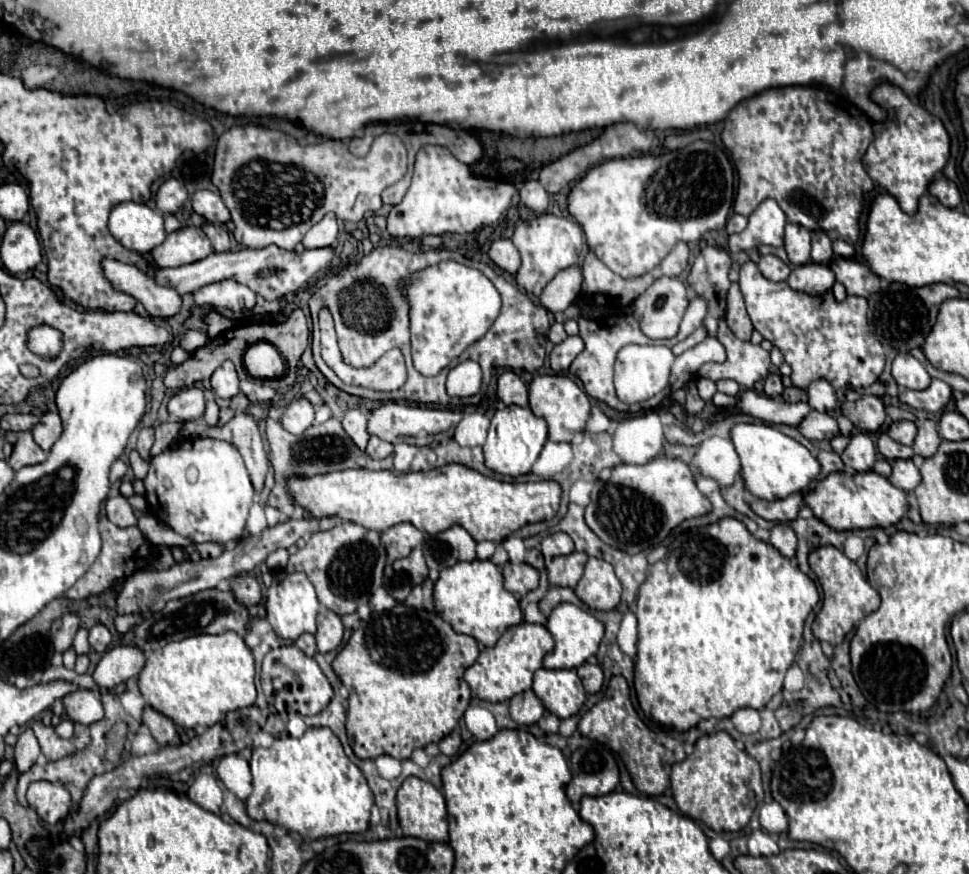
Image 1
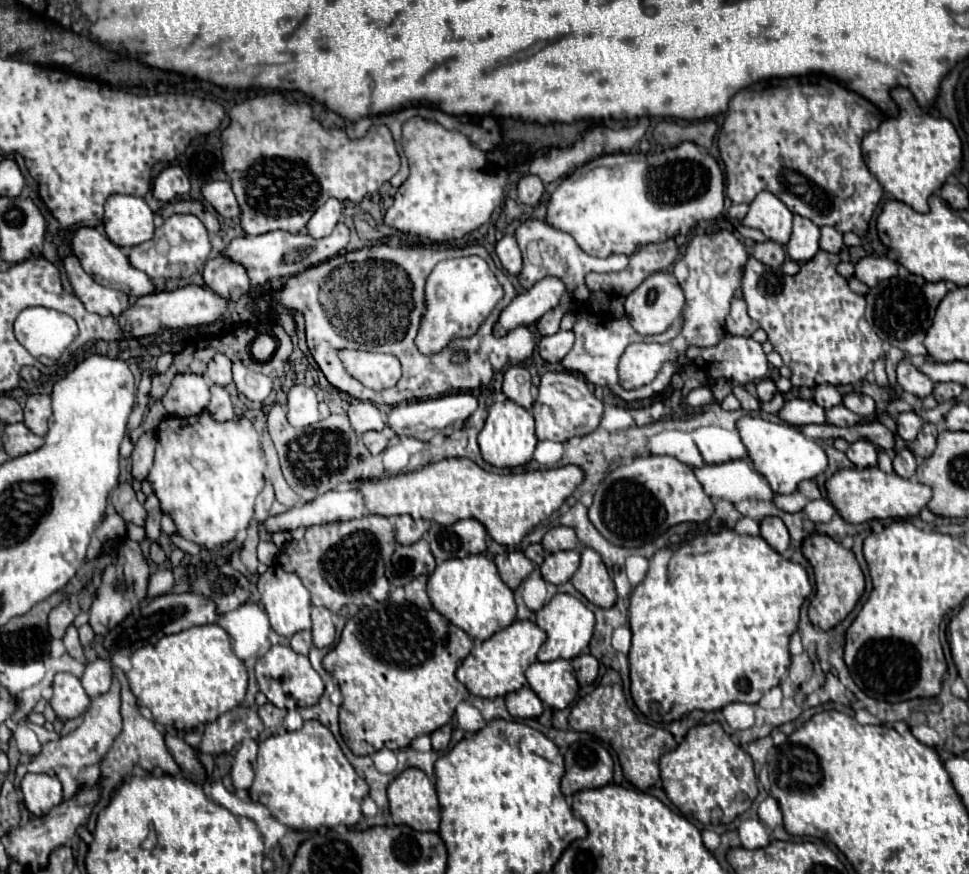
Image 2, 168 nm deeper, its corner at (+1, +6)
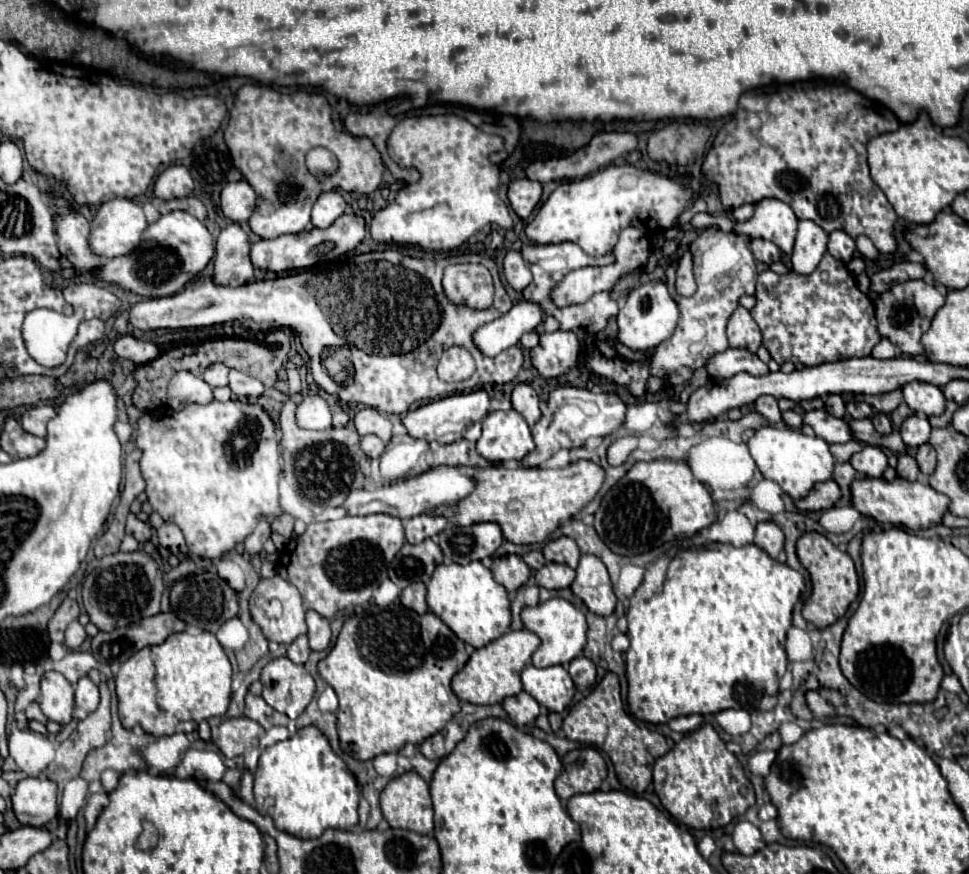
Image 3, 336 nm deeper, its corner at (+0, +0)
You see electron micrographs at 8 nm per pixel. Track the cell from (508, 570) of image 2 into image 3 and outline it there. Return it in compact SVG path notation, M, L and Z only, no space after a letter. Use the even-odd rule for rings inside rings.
M517 555L495 557L491 571L493 571L495 581L501 583L509 593L523 587L531 575L531 569L527 567L527 563Z

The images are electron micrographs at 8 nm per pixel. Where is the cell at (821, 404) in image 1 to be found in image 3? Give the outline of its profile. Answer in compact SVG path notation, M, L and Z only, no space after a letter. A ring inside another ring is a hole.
M827 395L825 397L825 411L833 417L845 417L845 403L839 395Z

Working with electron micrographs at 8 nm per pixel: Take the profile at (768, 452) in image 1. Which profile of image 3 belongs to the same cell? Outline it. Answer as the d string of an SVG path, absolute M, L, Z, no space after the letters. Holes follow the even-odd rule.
M765 425L755 431L755 435L747 441L747 445L763 477L775 481L793 501L807 497L807 493L813 489L815 483L831 479L833 455L829 451L829 445L819 437L797 433L793 429L779 429L773 425Z

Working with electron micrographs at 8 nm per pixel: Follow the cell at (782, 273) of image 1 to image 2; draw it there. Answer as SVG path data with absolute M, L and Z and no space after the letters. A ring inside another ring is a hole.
M764 241L764 243L756 243L754 247L754 257L762 263L766 263L768 267L780 267L784 263L784 247L776 241Z

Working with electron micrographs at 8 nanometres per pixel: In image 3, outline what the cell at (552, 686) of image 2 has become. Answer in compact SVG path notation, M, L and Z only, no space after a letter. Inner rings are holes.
M527 665L521 673L521 681L523 689L531 693L535 701L539 701L539 705L555 713L563 713L575 695L575 685L563 665L553 665L545 669Z

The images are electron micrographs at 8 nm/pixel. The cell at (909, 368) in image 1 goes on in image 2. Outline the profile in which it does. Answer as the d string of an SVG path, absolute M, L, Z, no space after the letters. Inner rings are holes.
M902 359L900 365L898 365L898 369L896 369L896 373L898 373L898 385L906 393L912 393L912 395L916 395L920 399L928 397L932 393L932 389L934 389L934 383L930 379L926 379L926 375L922 375L910 363L910 359Z

